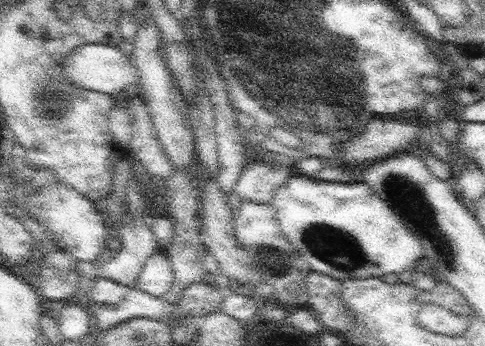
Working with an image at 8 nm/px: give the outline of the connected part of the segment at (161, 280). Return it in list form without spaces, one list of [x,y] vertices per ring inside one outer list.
[[[156,250],[142,268],[137,287],[156,297],[162,297],[170,291],[173,284],[173,269],[166,250]]]

